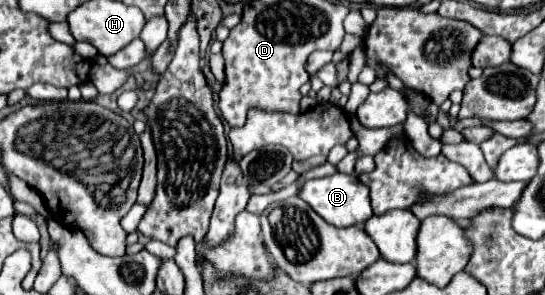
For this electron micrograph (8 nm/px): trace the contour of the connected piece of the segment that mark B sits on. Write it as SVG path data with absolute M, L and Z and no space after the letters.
M332 174L326 178L318 180L308 180L300 192L300 198L312 206L314 212L318 212L328 224L338 226L338 228L348 228L348 226L364 226L368 218L372 218L372 208L370 208L370 196L368 196L368 186L362 184L354 174Z

